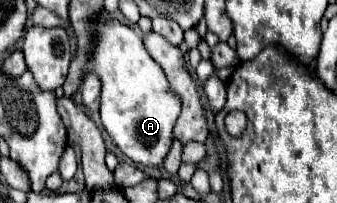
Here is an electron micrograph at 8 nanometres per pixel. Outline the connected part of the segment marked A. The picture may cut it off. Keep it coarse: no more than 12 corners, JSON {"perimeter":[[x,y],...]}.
{"perimeter":[[97,18],[103,128],[135,164],[171,150],[181,100],[133,28]]}

